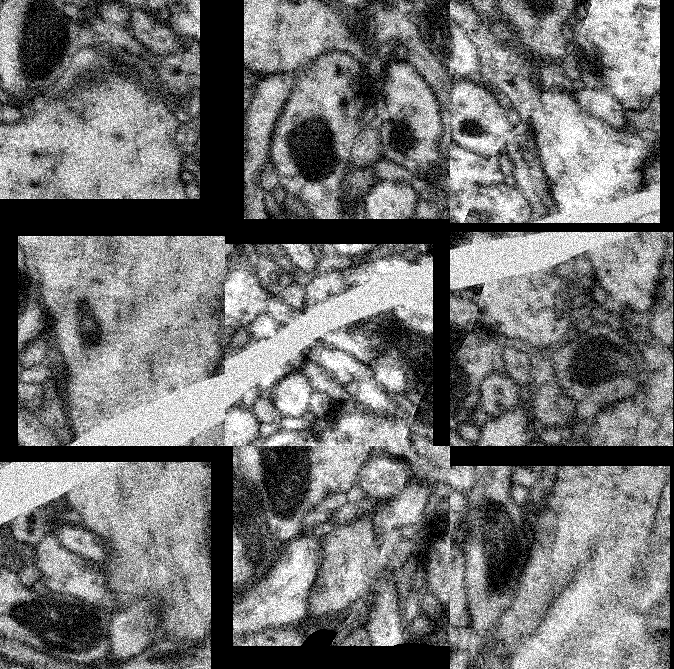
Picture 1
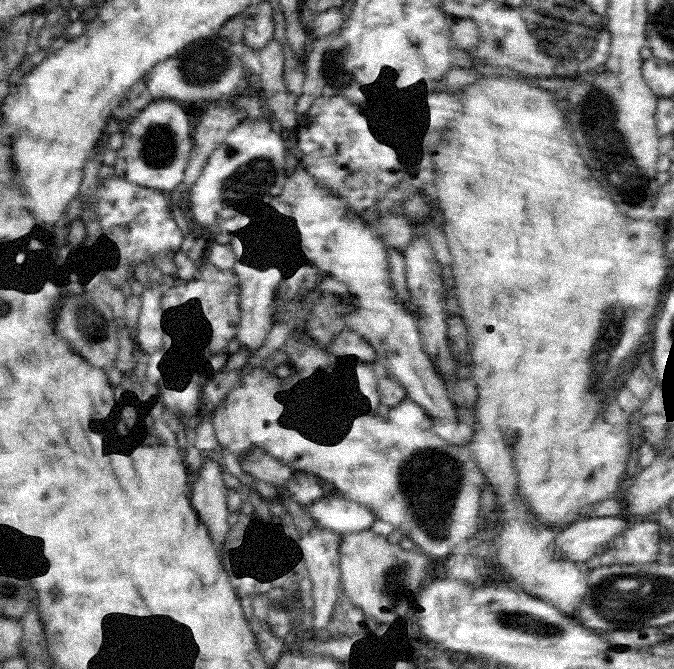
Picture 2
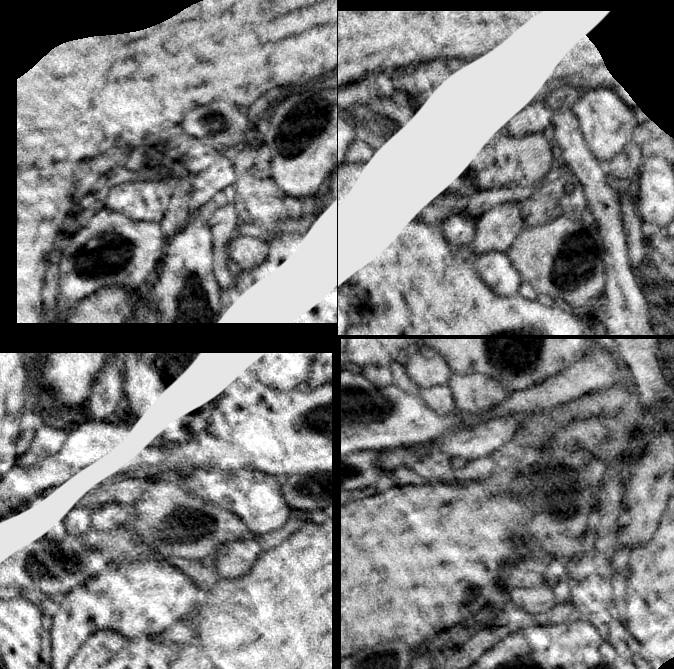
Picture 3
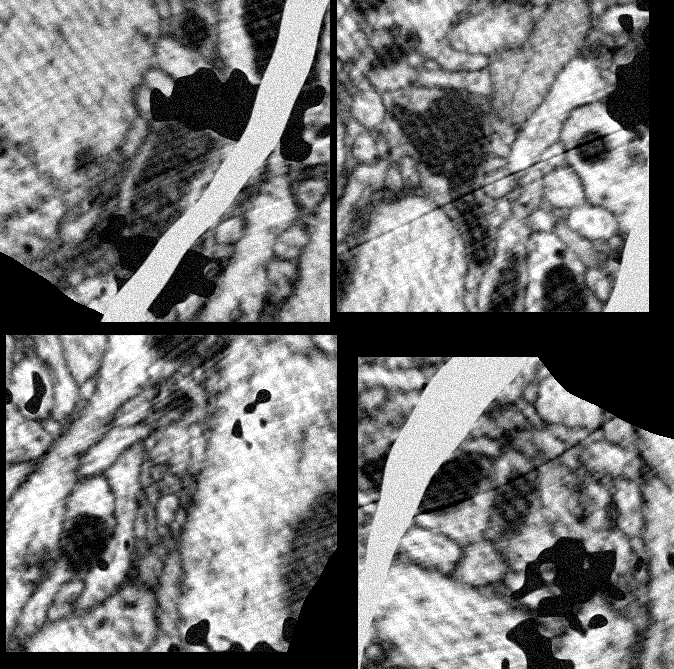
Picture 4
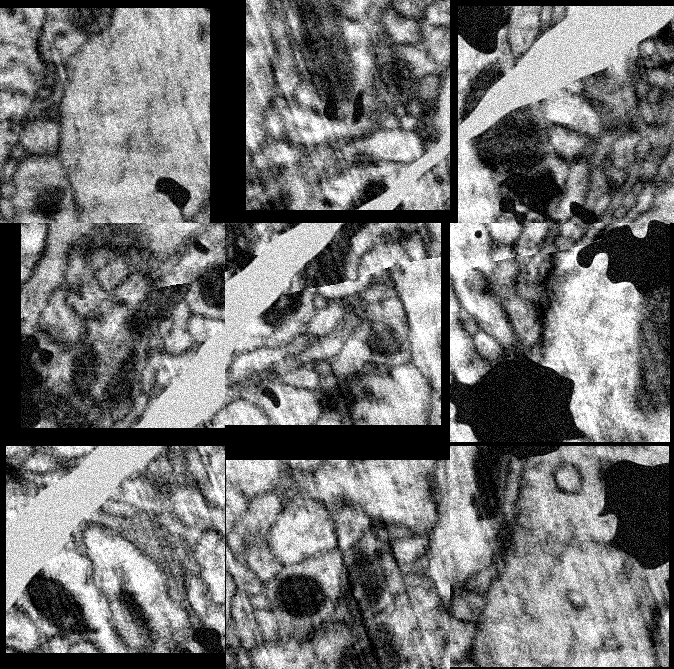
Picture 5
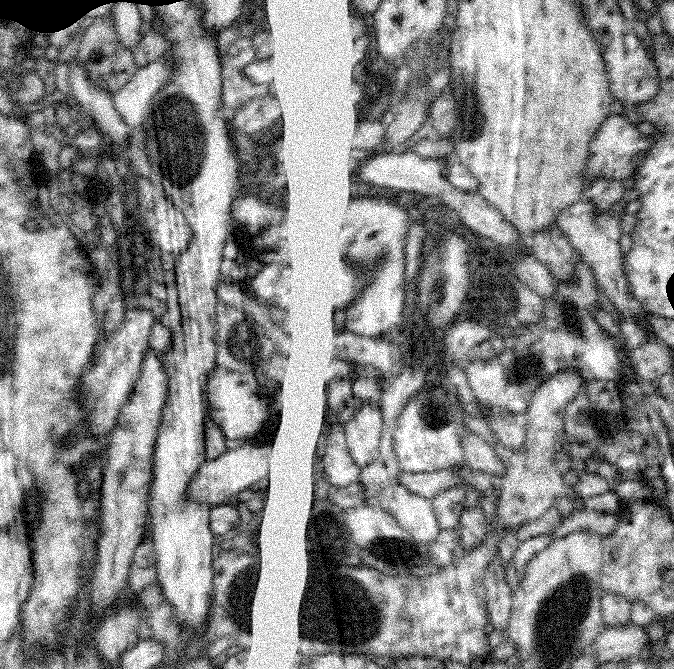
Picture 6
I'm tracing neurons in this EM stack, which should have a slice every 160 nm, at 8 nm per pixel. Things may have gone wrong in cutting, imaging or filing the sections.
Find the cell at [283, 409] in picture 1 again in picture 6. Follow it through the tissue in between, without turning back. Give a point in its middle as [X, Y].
[362, 435]

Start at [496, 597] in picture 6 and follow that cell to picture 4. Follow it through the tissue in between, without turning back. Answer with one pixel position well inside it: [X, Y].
[579, 83]

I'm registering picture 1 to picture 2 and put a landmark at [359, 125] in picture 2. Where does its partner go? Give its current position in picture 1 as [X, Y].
[304, 100]

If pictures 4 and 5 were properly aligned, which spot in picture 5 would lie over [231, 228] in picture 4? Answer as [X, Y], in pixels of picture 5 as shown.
[382, 20]

